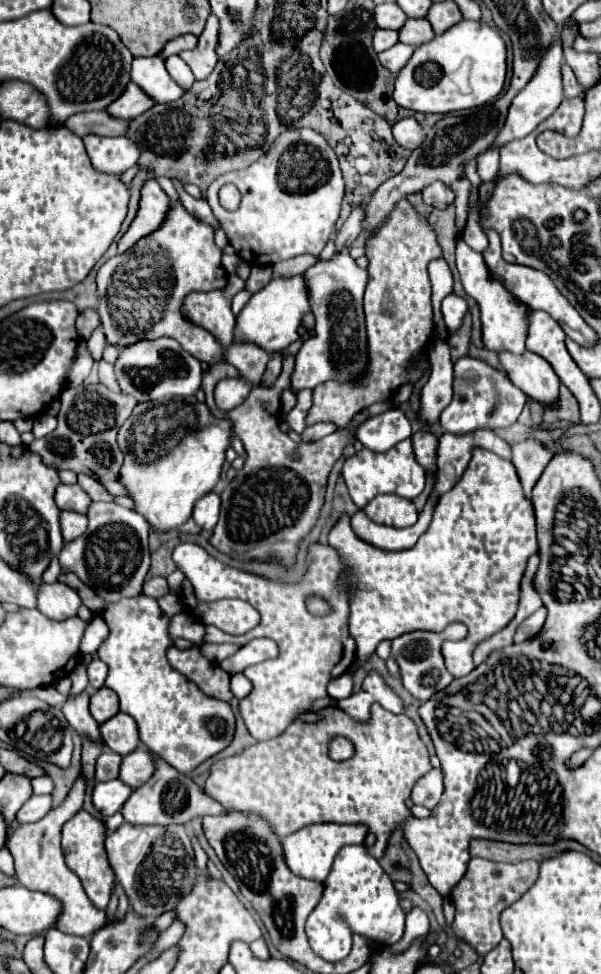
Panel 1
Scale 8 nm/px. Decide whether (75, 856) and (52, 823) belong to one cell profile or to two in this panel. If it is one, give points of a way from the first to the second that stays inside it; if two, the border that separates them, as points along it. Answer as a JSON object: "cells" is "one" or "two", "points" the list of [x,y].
{"cells":"two","points":[[83,808],[69,821],[64,823],[61,830],[61,848],[68,869],[80,878],[82,887],[90,901],[98,909],[105,910]]}

